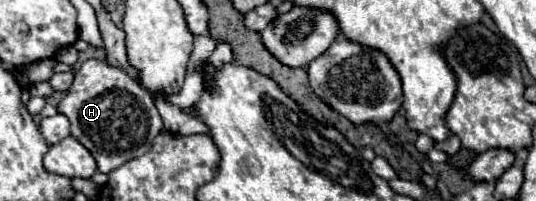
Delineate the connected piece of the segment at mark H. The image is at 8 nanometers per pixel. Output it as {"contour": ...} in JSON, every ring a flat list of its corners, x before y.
{"contour":[[97,58,85,60,75,72,71,90,65,92,57,112,69,118,71,136,91,152,99,172,111,172,117,166,143,156,151,150,151,142,163,130,163,120,149,92,143,90,123,68]]}

